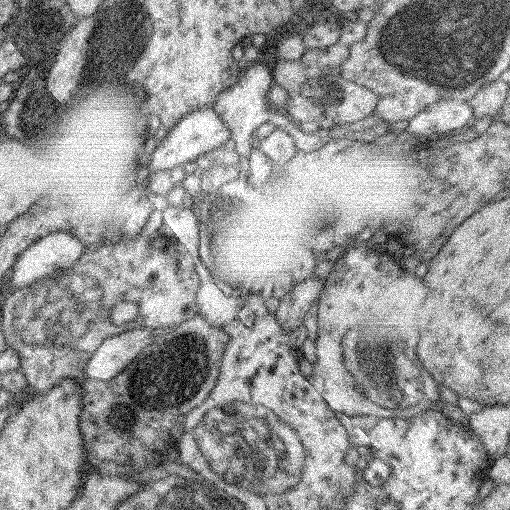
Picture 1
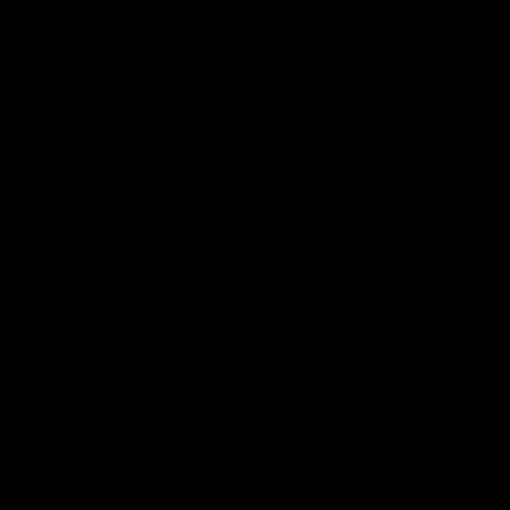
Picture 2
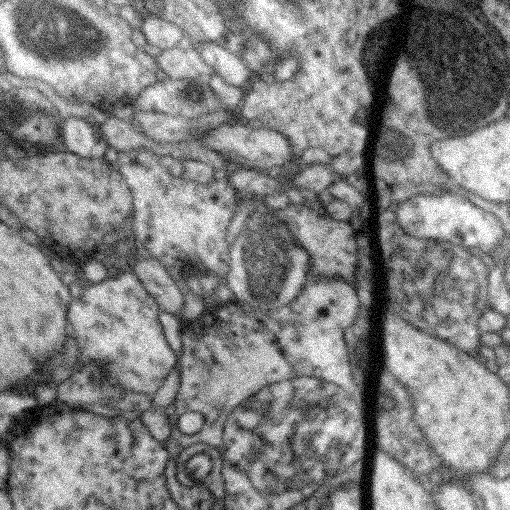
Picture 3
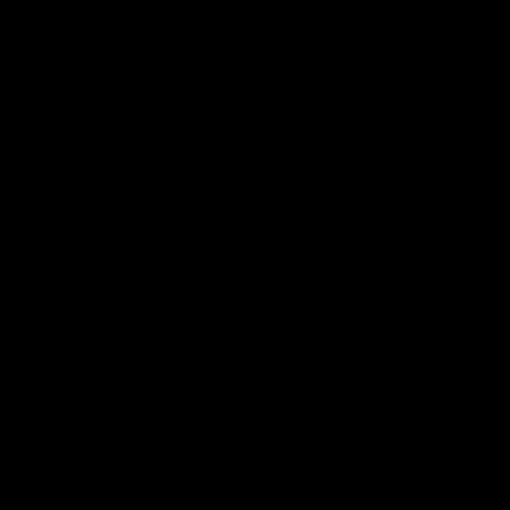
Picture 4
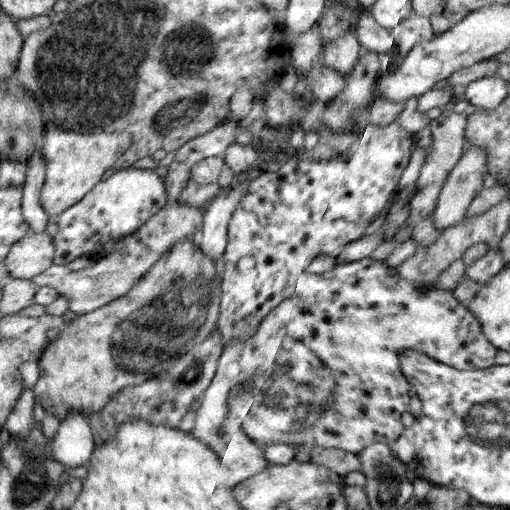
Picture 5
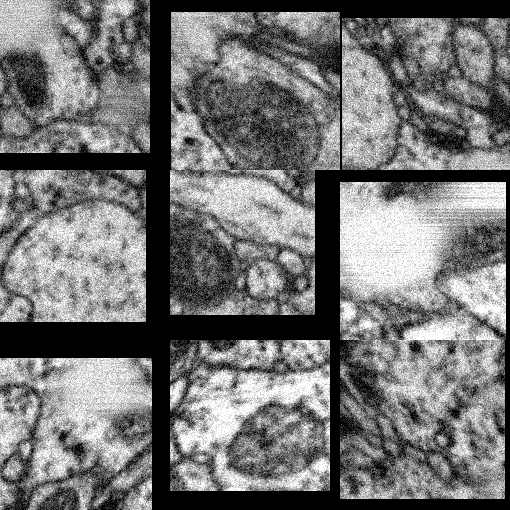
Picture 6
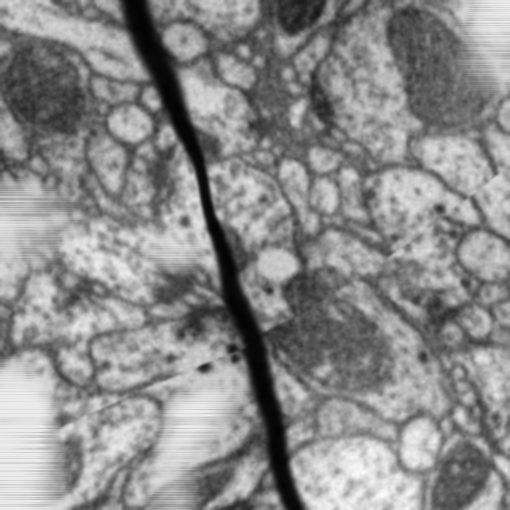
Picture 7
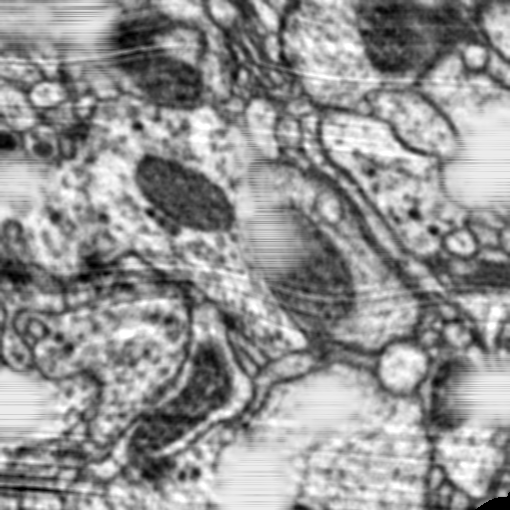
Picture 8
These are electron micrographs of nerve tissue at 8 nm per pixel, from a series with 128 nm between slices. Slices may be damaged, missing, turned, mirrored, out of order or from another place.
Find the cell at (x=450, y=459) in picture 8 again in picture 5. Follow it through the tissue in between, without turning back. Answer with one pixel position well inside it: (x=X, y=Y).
(x=29, y=479)

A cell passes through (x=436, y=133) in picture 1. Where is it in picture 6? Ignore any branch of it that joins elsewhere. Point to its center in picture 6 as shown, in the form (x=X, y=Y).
(x=263, y=280)

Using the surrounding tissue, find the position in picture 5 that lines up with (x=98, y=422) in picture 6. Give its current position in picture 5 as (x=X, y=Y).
(x=325, y=374)

